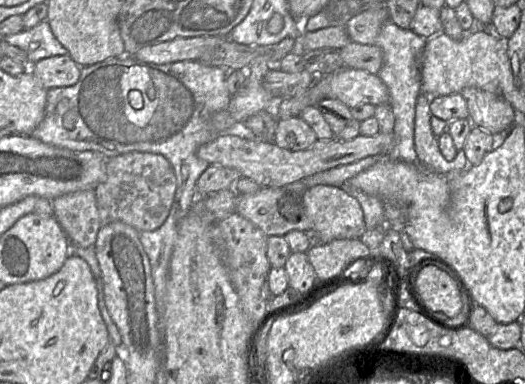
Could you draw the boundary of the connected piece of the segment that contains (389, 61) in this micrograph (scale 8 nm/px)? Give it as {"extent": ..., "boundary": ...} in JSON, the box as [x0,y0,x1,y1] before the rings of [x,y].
{"extent":[375,20,426,164],"boundary":[[[391,20],[384,23],[375,41],[383,52],[383,65],[377,74],[389,91],[389,105],[395,118],[394,141],[388,156],[392,160],[419,164],[414,145],[415,105],[421,91],[421,55],[426,45],[424,38],[410,29],[402,29]]]}

